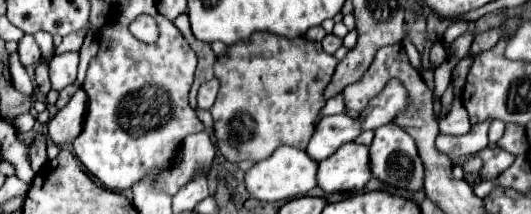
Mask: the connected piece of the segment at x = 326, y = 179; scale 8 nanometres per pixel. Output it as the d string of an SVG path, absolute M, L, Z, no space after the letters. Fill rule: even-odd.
M348 142L318 164L318 186L326 192L360 192L370 174L368 148Z

